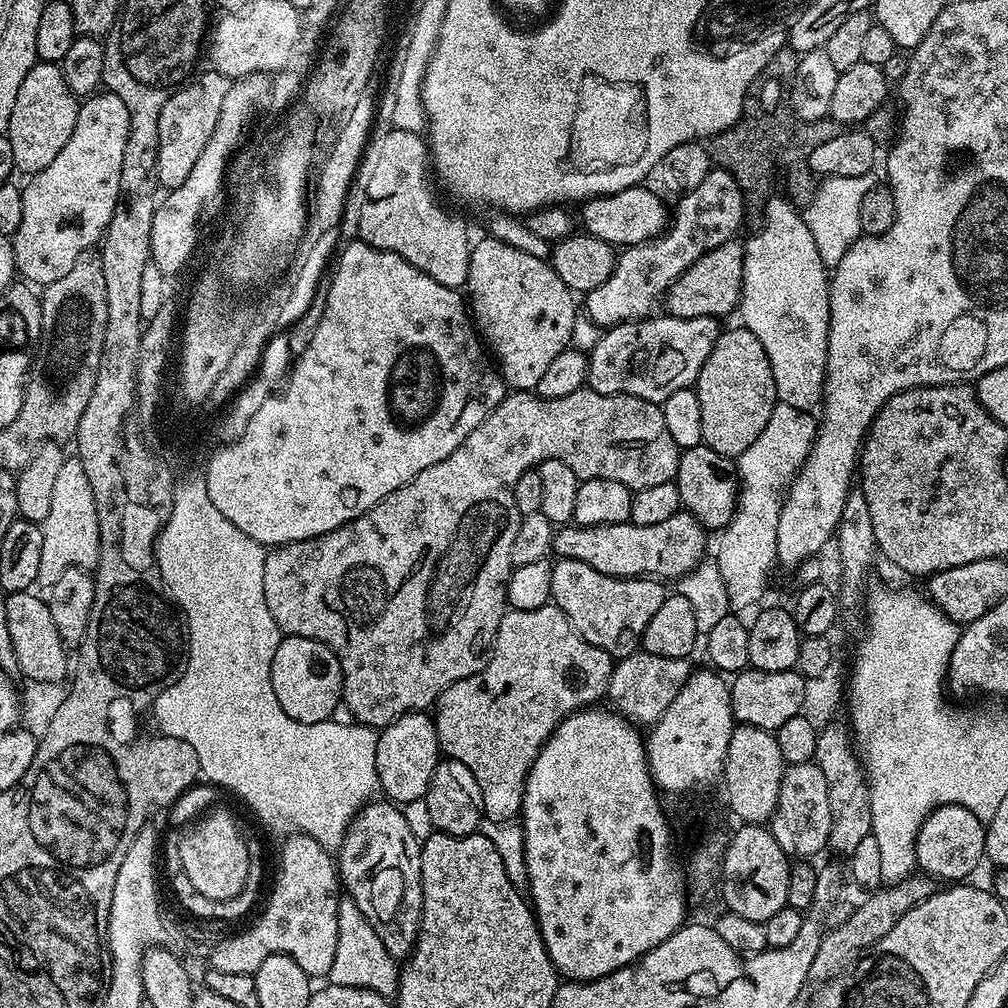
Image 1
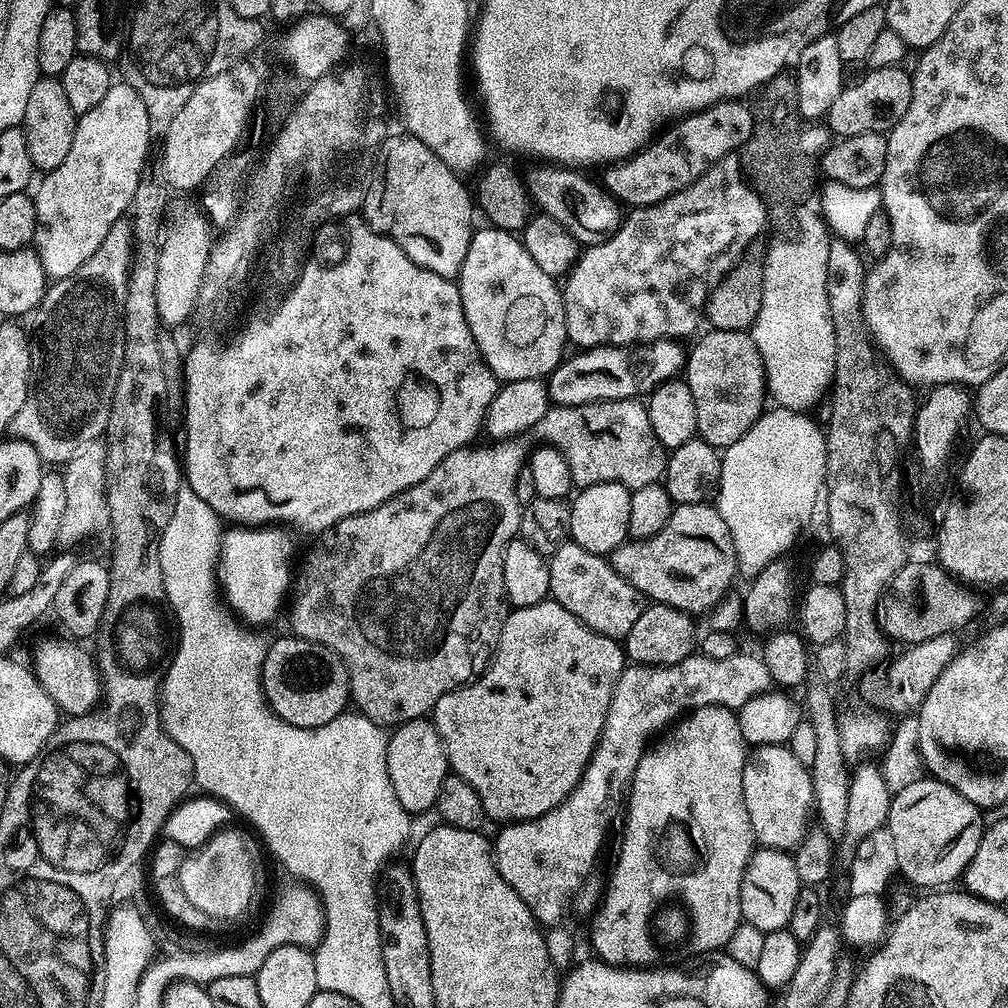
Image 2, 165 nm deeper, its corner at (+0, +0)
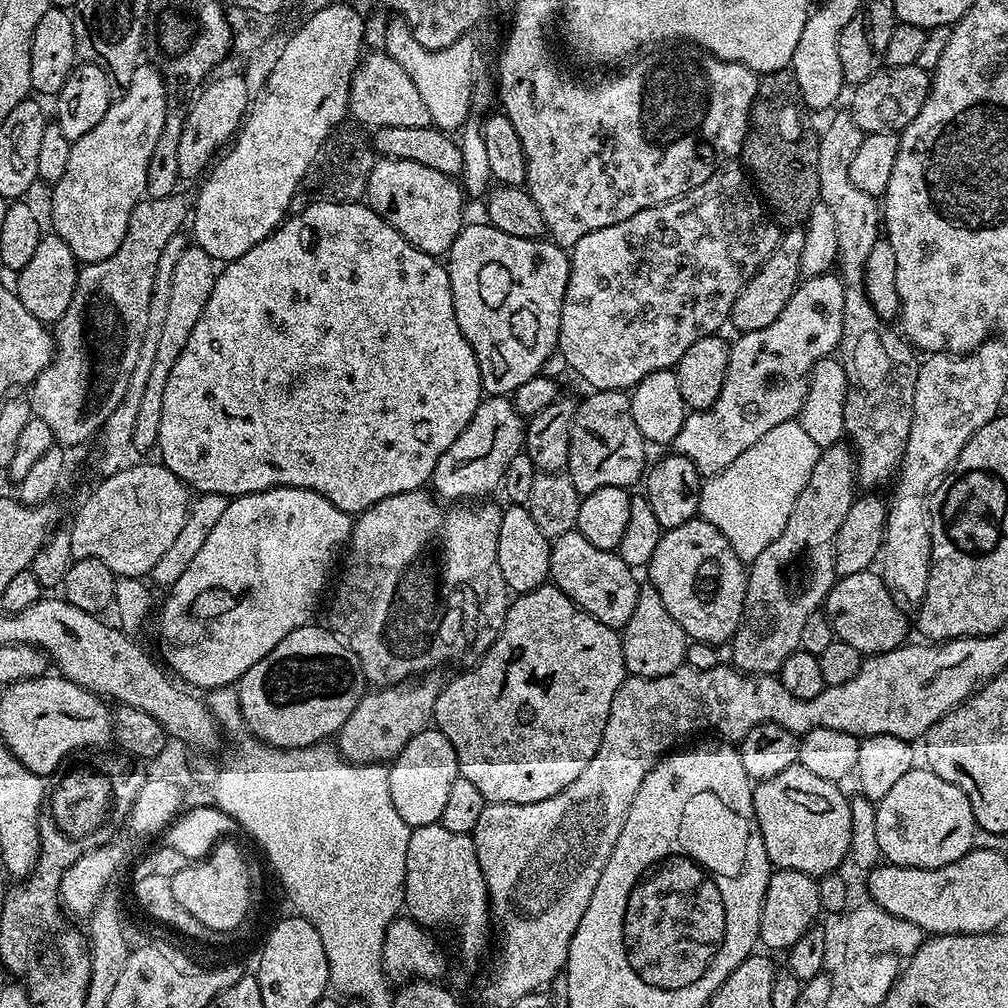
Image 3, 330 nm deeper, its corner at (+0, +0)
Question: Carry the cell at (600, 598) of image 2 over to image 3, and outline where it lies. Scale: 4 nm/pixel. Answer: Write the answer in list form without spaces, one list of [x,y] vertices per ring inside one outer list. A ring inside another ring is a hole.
[[[575,530],[562,534],[558,539],[551,541],[552,553],[550,554],[550,570],[548,571],[551,583],[566,598],[570,598],[584,612],[588,612],[597,620],[606,626],[617,630],[623,629],[626,622],[630,622],[630,614],[634,614],[634,602],[638,602],[638,594],[641,585],[636,584],[637,573],[628,567],[626,562],[615,551],[607,552],[598,550],[598,546],[590,546],[586,538]]]

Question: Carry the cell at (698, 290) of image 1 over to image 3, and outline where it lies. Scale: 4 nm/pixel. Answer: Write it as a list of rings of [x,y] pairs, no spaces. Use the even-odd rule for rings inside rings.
[[[789,227],[783,233],[778,246],[772,252],[769,260],[756,271],[754,278],[742,286],[737,294],[736,301],[732,304],[730,317],[731,327],[736,327],[737,333],[749,332],[750,330],[762,330],[762,326],[770,326],[782,314],[786,302],[796,292],[796,286],[802,280],[800,275],[800,263],[802,262],[802,246],[804,245],[804,228]]]

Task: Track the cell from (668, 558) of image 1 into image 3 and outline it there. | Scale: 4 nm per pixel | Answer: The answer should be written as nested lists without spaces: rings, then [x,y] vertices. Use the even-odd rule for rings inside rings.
[[[697,518],[667,529],[654,549],[646,575],[647,583],[658,590],[658,598],[662,598],[689,641],[717,646],[736,635],[744,618],[748,573],[745,561],[738,558],[734,546],[713,524]]]

